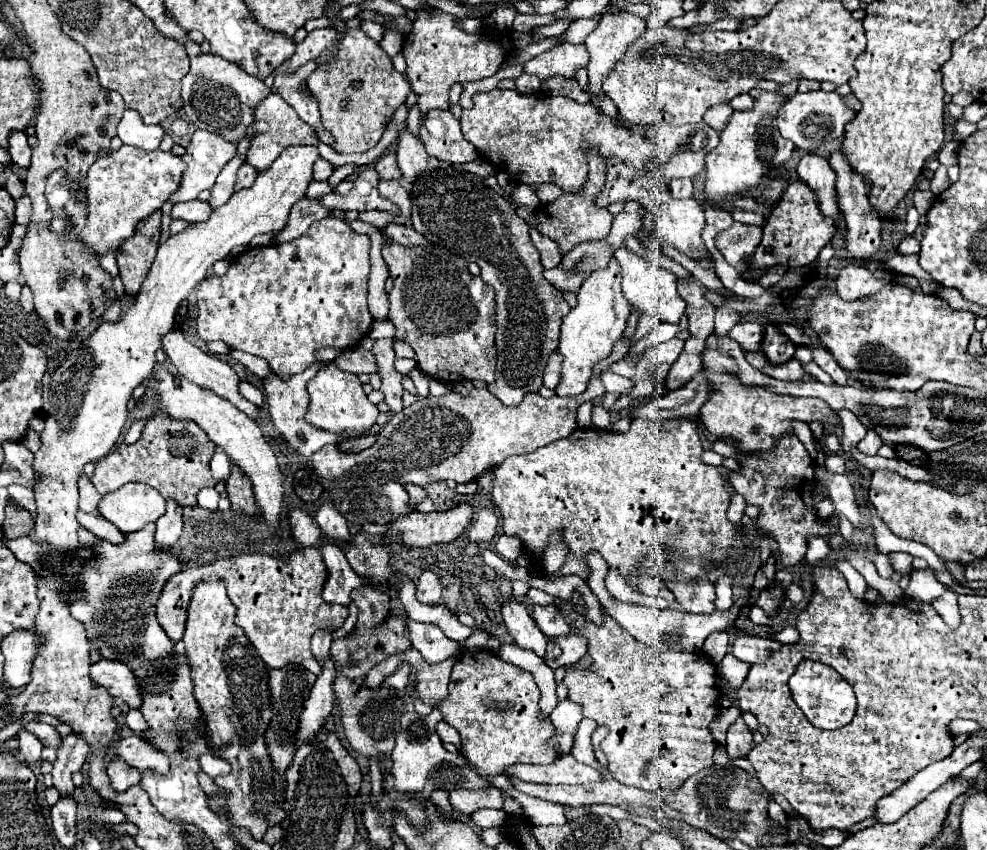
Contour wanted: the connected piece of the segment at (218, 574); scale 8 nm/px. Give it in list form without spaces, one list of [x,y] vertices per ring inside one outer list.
[[[305,548],[287,560],[267,554],[239,554],[233,558],[217,558],[205,566],[205,580],[223,578],[229,586],[229,598],[237,606],[237,624],[245,630],[251,644],[269,668],[285,664],[301,664],[313,674],[321,674],[321,666],[311,654],[311,636],[317,630],[337,630],[347,608],[321,600],[325,582],[325,564],[317,548]]]

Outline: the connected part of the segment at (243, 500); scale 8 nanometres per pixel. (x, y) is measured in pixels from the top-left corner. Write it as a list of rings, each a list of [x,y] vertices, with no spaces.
[[[233,466],[231,476],[227,480],[227,494],[229,494],[229,500],[231,500],[231,510],[237,510],[245,516],[257,514],[257,506],[255,506],[255,498],[253,498],[249,478],[235,466]]]

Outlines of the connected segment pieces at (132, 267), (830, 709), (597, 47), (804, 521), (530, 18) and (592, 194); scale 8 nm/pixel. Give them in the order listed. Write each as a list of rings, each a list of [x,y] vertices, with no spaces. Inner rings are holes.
[[[157,210],[137,225],[137,234],[123,242],[119,248],[117,266],[119,276],[129,298],[137,296],[145,276],[149,274],[151,262],[159,246],[162,211]]]
[[[801,660],[801,664],[795,668],[789,680],[789,688],[797,706],[803,710],[807,720],[817,728],[825,728],[825,730],[843,728],[855,716],[857,702],[851,684],[835,668],[829,668],[827,664],[815,660]]]
[[[621,12],[621,16],[609,16],[609,14],[603,14],[597,28],[587,36],[585,40],[585,48],[589,52],[589,66],[587,66],[587,72],[589,72],[589,90],[595,94],[595,96],[603,96],[605,92],[601,92],[601,84],[605,80],[605,76],[609,76],[609,72],[613,70],[613,64],[617,64],[617,60],[621,60],[621,56],[625,56],[629,44],[633,44],[633,40],[641,38],[645,32],[645,20],[629,14],[629,12]]]
[[[783,434],[771,450],[765,452],[745,452],[739,448],[737,440],[721,438],[725,444],[733,446],[739,454],[739,470],[729,470],[729,482],[737,494],[745,498],[747,504],[759,508],[759,516],[755,518],[757,534],[769,536],[777,544],[777,558],[783,566],[799,564],[807,554],[807,540],[819,536],[829,540],[839,532],[839,516],[823,520],[817,514],[817,506],[813,500],[815,490],[815,462],[811,460],[805,446],[799,442],[795,434]]]
[[[517,14],[515,16],[515,30],[517,32],[531,32],[531,28],[533,26],[537,26],[537,24],[547,24],[547,22],[551,22],[551,14],[547,14],[547,16],[537,16],[537,14]]]
[[[585,140],[581,142],[581,148],[587,154],[587,166],[589,166],[589,174],[587,174],[587,180],[581,186],[581,190],[565,192],[555,202],[541,204],[535,210],[535,216],[537,216],[537,226],[535,228],[537,228],[537,232],[541,236],[547,236],[553,242],[557,242],[561,254],[567,254],[573,246],[577,246],[585,240],[605,238],[609,228],[611,228],[611,222],[613,222],[613,214],[607,208],[597,206],[597,192],[601,192],[601,188],[605,184],[605,170],[607,170],[605,158],[599,152],[595,152],[595,148],[591,144],[587,144]]]

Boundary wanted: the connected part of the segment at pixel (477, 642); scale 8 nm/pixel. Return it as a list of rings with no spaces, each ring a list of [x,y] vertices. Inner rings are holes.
[[[473,630],[473,634],[463,642],[463,648],[485,648],[491,636],[485,630]]]

